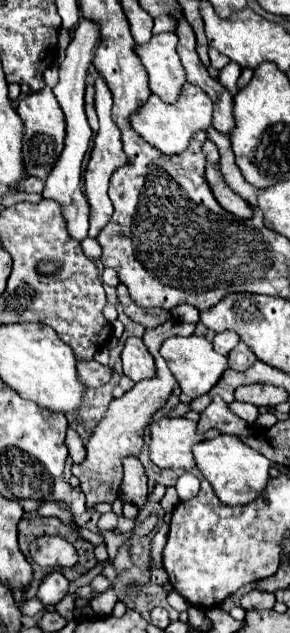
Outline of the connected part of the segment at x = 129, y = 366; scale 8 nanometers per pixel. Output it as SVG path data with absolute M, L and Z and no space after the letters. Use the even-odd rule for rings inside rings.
M127 338L123 354L123 372L133 380L133 382L141 382L145 378L153 378L155 376L155 360L149 354L147 346L143 344L141 338Z

